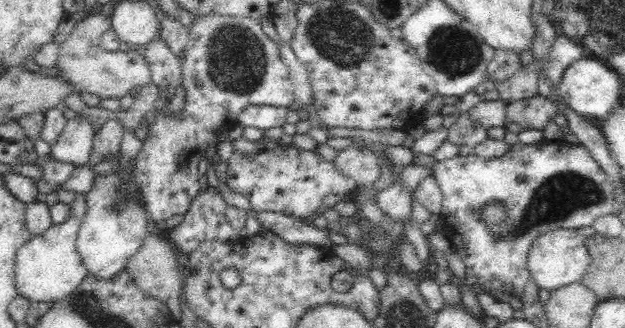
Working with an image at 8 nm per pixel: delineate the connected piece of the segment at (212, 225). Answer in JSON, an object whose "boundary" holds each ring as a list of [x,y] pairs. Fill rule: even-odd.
{"boundary":[[[211,186],[204,187],[184,213],[184,221],[169,231],[168,235],[171,235],[171,241],[176,246],[177,252],[185,257],[205,241],[227,243],[227,241],[240,239],[239,232],[234,229],[226,218],[225,211],[227,207],[222,191]]]}

